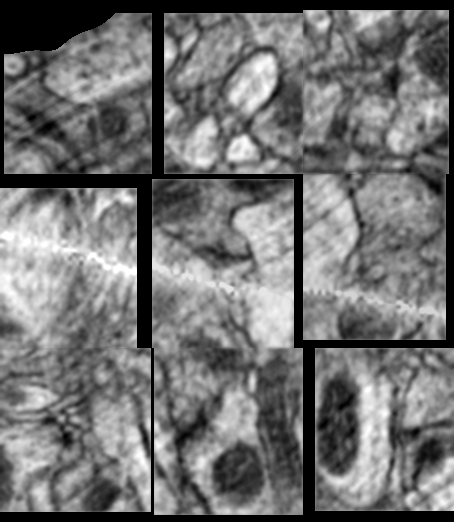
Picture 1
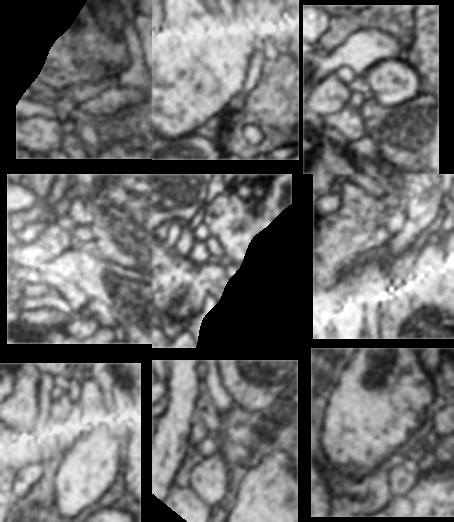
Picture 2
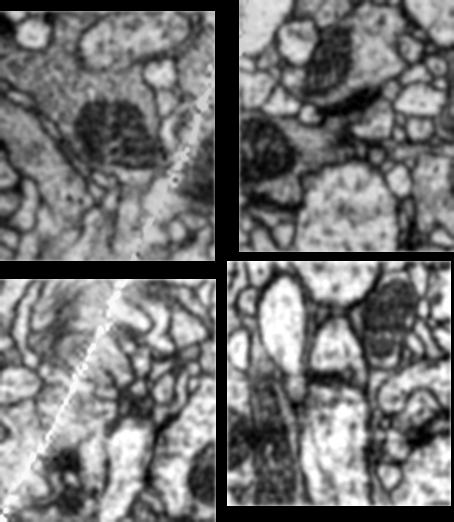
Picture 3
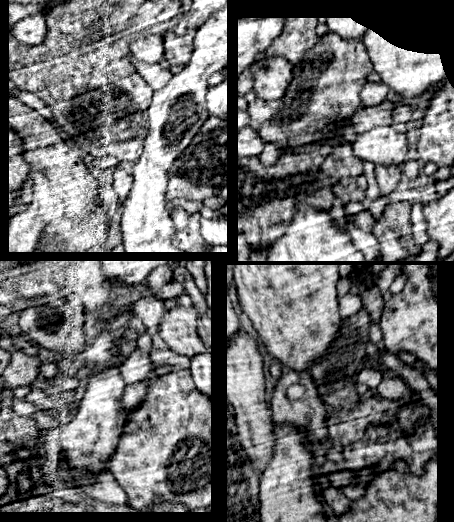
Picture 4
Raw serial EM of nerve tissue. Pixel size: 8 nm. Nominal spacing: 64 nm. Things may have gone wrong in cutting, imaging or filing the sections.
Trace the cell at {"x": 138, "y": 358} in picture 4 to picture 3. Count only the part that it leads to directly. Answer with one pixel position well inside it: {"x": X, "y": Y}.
{"x": 163, "y": 393}

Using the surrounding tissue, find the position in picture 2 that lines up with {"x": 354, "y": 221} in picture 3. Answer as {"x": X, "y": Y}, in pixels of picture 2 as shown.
{"x": 198, "y": 62}

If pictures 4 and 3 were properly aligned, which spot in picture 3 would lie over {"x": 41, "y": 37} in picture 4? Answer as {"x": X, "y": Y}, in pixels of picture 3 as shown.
{"x": 42, "y": 42}

